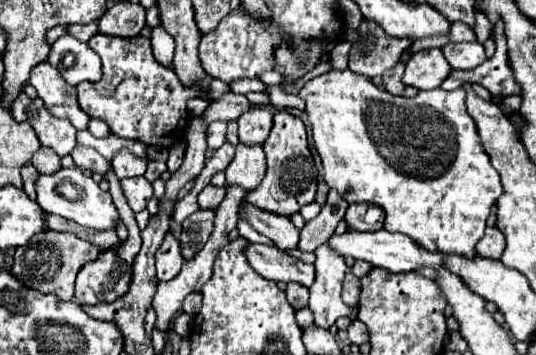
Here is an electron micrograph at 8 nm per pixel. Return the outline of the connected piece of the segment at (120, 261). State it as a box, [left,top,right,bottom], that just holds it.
[75,209,141,305]

